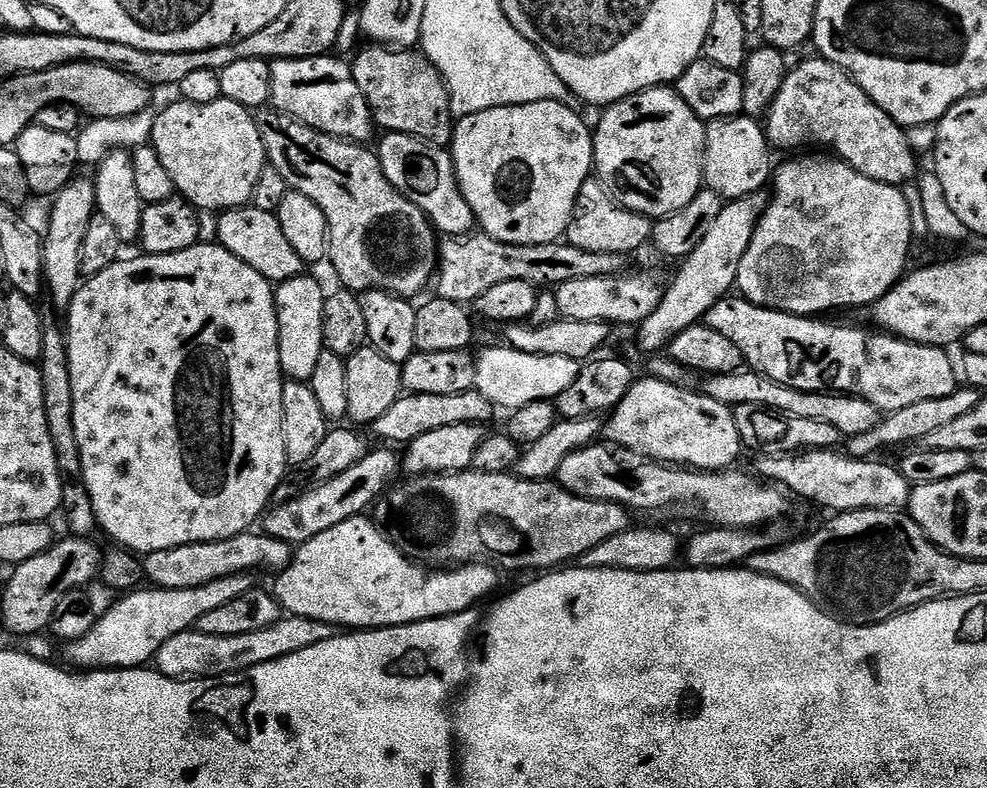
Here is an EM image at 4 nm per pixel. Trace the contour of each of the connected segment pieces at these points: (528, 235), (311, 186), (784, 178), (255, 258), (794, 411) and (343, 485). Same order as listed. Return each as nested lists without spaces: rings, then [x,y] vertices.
[[[530,102],[482,110],[478,114],[461,116],[452,129],[452,165],[456,181],[474,210],[479,231],[498,242],[518,246],[555,244],[567,233],[582,186],[593,175],[592,138],[590,124],[579,112],[562,102]]]
[[[260,110],[255,113],[254,119],[258,126],[258,134],[262,134],[264,155],[267,163],[272,164],[274,170],[278,170],[278,174],[282,174],[282,178],[286,178],[286,182],[291,191],[306,194],[306,198],[318,202],[318,207],[322,210],[322,214],[326,214],[326,222],[328,223],[327,259],[329,261],[332,260],[332,268],[336,271],[337,278],[344,283],[341,285],[343,285],[347,291],[357,294],[362,292],[390,292],[394,296],[416,298],[416,295],[418,295],[431,280],[433,283],[434,277],[438,272],[438,233],[436,229],[432,227],[432,222],[428,219],[428,216],[422,214],[422,210],[418,210],[418,206],[414,206],[414,202],[410,202],[410,198],[406,198],[397,188],[390,186],[386,174],[382,174],[379,155],[377,155],[373,149],[371,152],[368,146],[365,146],[363,143],[340,140],[336,136],[328,136],[324,132],[316,132],[304,124],[295,123],[291,116],[286,116],[283,112]]]
[[[800,154],[797,156],[800,156],[797,160],[788,160],[781,168],[779,165],[775,169],[774,179],[770,184],[768,209],[764,211],[754,230],[750,250],[746,250],[746,254],[742,254],[742,262],[738,266],[736,288],[739,295],[752,304],[757,304],[763,308],[773,308],[775,312],[788,312],[791,316],[811,316],[813,318],[819,317],[821,314],[828,314],[824,312],[832,312],[835,308],[860,308],[863,304],[875,305],[876,301],[881,300],[897,282],[904,279],[906,269],[909,267],[909,265],[907,266],[908,255],[911,254],[912,243],[914,243],[909,197],[907,195],[904,197],[900,193],[903,191],[897,185],[874,182],[874,178],[866,178],[866,174],[858,174],[858,170],[854,170],[843,160],[833,158],[831,155]]]
[[[251,206],[229,208],[219,213],[217,222],[217,241],[234,258],[242,258],[250,270],[258,270],[262,278],[271,280],[273,285],[285,284],[295,276],[305,271],[306,265],[302,258],[290,247],[286,234],[282,234],[282,226],[278,222],[275,212],[258,210]]]
[[[751,370],[731,372],[725,376],[709,376],[703,382],[705,383],[702,385],[704,395],[723,404],[729,406],[753,404],[754,406],[777,408],[798,418],[814,418],[814,422],[826,422],[829,426],[834,426],[839,430],[841,437],[844,438],[866,434],[868,430],[874,430],[882,419],[882,413],[860,396],[846,396],[835,392],[794,390],[774,382],[769,376],[762,376],[760,373]]]
[[[380,446],[377,452],[376,449],[369,451],[368,456],[362,458],[358,466],[350,466],[346,474],[338,474],[338,478],[330,478],[330,482],[301,491],[299,496],[284,504],[269,507],[262,517],[264,535],[299,546],[310,542],[310,538],[318,538],[318,534],[330,530],[330,526],[338,526],[338,522],[346,522],[350,518],[367,513],[367,508],[375,502],[376,495],[389,487],[388,480],[397,479],[395,476],[396,468],[398,472],[398,456],[391,451],[395,452],[388,446]]]

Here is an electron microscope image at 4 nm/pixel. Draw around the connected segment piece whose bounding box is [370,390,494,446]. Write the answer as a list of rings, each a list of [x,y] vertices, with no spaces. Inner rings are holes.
[[[477,390],[462,394],[422,394],[421,396],[404,394],[401,395],[398,402],[394,402],[394,406],[390,406],[390,410],[386,410],[386,414],[382,414],[382,418],[378,418],[378,422],[371,424],[370,428],[372,432],[376,432],[380,442],[387,442],[392,446],[397,446],[396,444],[407,446],[414,438],[418,438],[430,430],[442,430],[442,426],[454,426],[455,424],[487,425],[486,422],[491,418],[492,412],[494,413],[494,405]]]

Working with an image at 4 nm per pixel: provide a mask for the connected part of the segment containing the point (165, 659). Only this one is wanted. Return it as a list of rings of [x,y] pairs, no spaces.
[[[289,615],[262,630],[250,630],[250,634],[219,636],[189,630],[182,634],[174,634],[170,642],[160,647],[154,667],[163,676],[175,680],[225,676],[250,670],[254,666],[262,666],[262,662],[274,662],[274,658],[282,658],[286,654],[298,654],[298,650],[306,650],[306,646],[318,646],[318,642],[326,642],[333,634],[333,625],[318,622],[314,618]]]

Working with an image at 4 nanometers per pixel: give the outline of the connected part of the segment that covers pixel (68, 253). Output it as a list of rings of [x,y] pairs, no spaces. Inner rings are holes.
[[[73,178],[57,192],[51,201],[52,213],[48,216],[48,233],[43,233],[44,242],[44,282],[46,296],[52,299],[54,307],[60,314],[67,313],[74,302],[74,294],[78,294],[82,283],[82,242],[86,239],[86,226],[90,226],[96,210],[96,185],[91,179]]]

